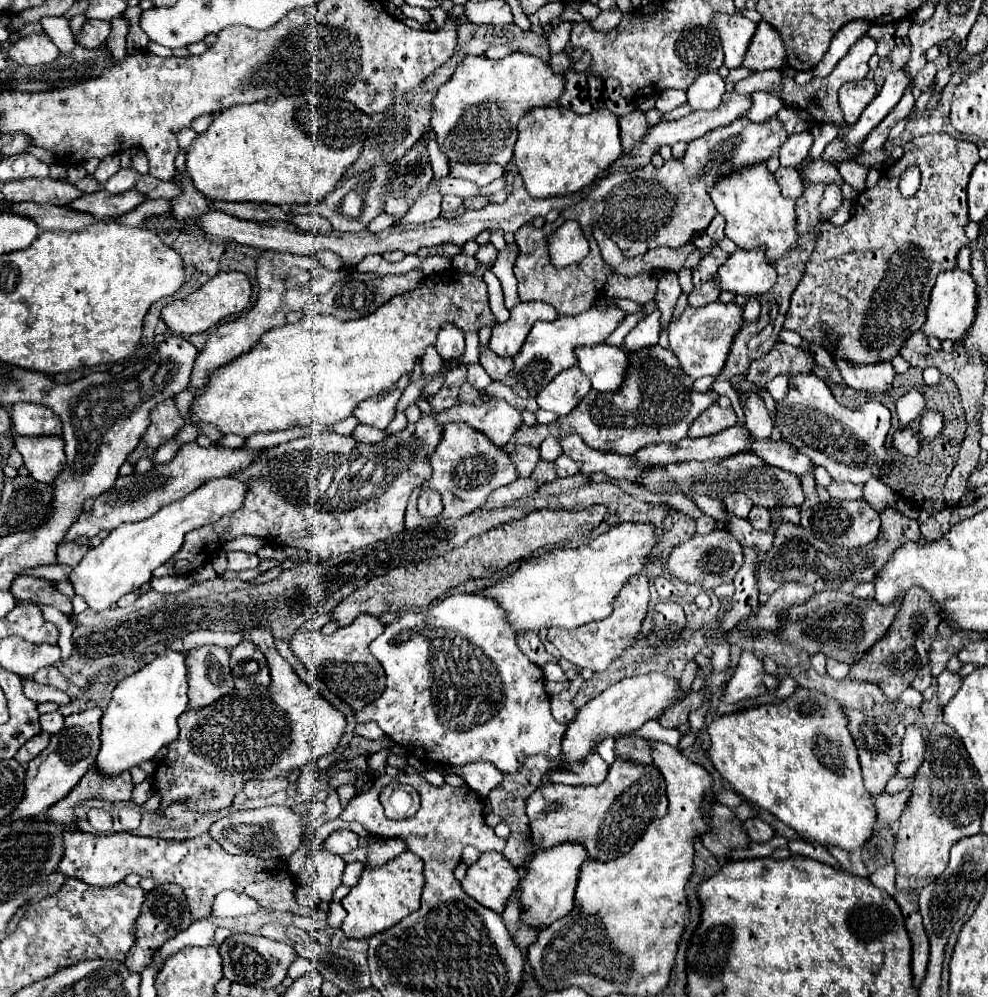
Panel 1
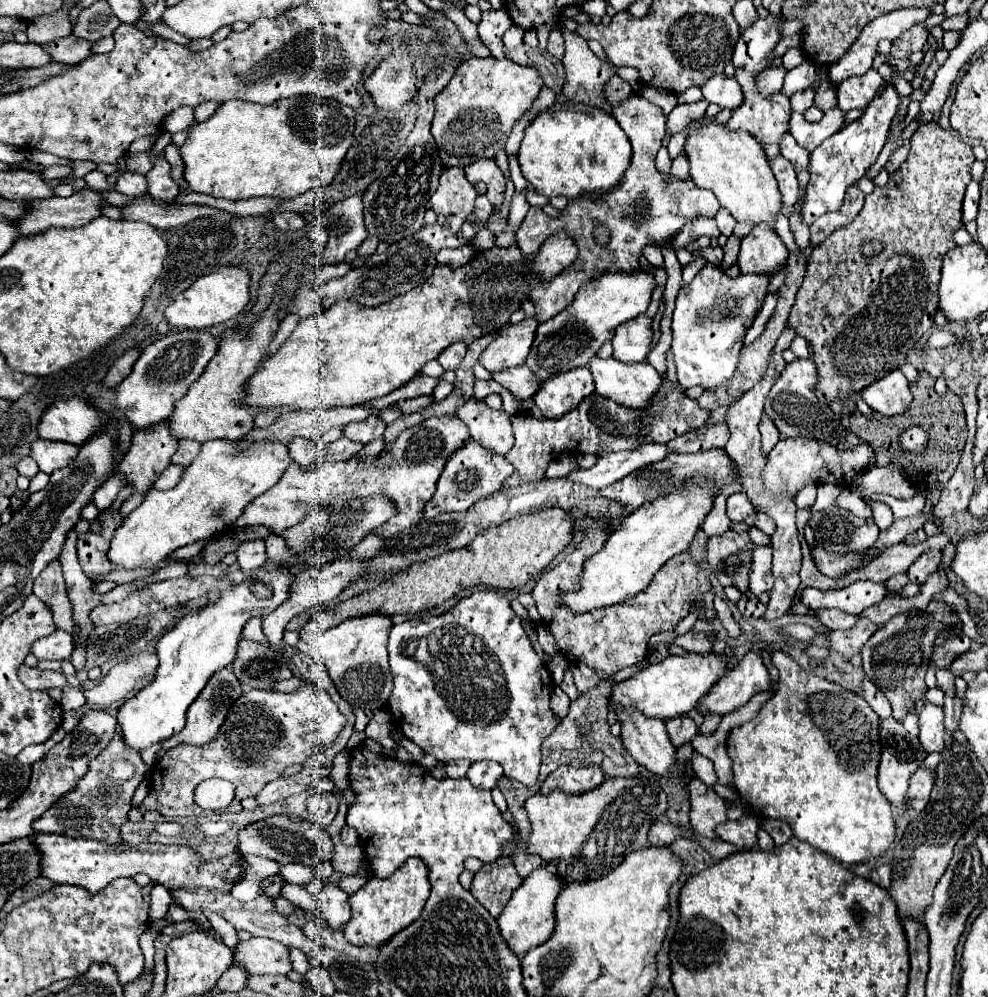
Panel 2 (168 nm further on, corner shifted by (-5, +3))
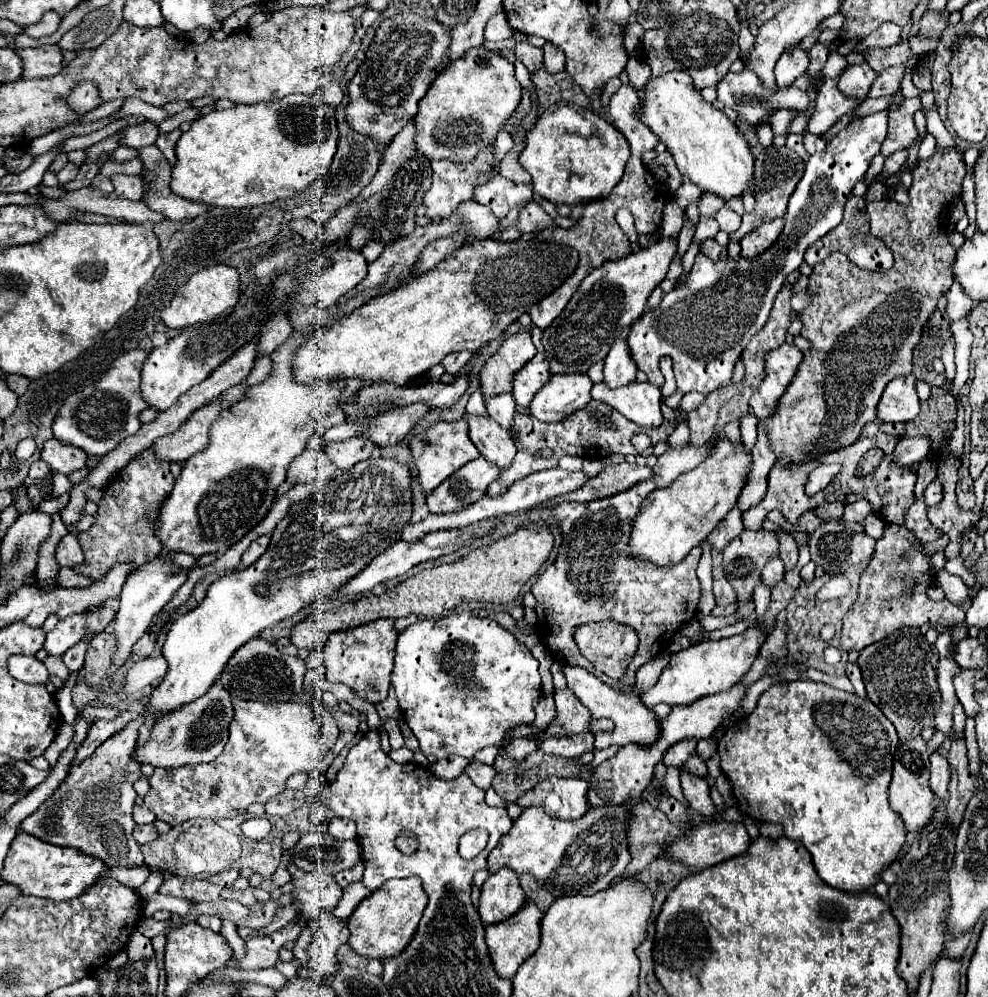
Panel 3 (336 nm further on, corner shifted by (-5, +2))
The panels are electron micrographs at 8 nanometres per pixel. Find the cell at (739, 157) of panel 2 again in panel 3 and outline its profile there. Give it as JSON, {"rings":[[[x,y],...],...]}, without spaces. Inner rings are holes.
{"rings":[[[686,71],[650,77],[642,87],[636,117],[668,147],[682,177],[696,183],[702,191],[712,191],[724,197],[724,201],[730,201],[732,197],[742,197],[742,193],[750,189],[754,179],[754,157],[746,139],[720,109],[702,99]]]}

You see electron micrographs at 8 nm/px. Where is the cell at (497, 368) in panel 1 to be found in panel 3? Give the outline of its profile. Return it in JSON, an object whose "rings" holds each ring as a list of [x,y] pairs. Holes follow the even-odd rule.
{"rings":[[[540,345],[536,357],[534,357],[530,363],[526,363],[526,365],[514,375],[514,391],[512,391],[512,395],[514,395],[516,405],[528,407],[530,401],[532,401],[532,397],[534,397],[534,393],[536,393],[538,389],[542,389],[542,387],[548,383],[550,377],[552,377],[550,365],[548,365],[546,355],[544,355],[544,349],[542,349],[542,345]]]}

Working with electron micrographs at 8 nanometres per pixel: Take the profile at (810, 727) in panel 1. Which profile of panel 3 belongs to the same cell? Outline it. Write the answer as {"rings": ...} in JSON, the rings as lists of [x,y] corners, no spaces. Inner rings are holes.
{"rings":[[[798,679],[798,681],[790,681],[790,683],[772,685],[768,691],[764,691],[760,695],[758,707],[744,721],[740,721],[732,729],[728,729],[724,733],[724,737],[718,741],[720,767],[734,787],[734,795],[738,799],[738,807],[742,809],[742,813],[752,817],[758,823],[766,821],[766,823],[782,825],[784,835],[788,839],[800,841],[810,851],[812,863],[814,863],[820,879],[826,885],[846,891],[846,893],[864,893],[866,889],[876,885],[880,881],[880,873],[898,857],[902,845],[906,843],[906,827],[904,827],[900,815],[896,811],[892,811],[890,803],[888,803],[888,785],[892,781],[892,763],[894,763],[896,751],[898,751],[896,729],[874,703],[870,703],[868,699],[862,699],[858,695],[850,695],[846,691],[838,691],[838,689],[832,689],[824,683],[816,683],[810,679]]]}

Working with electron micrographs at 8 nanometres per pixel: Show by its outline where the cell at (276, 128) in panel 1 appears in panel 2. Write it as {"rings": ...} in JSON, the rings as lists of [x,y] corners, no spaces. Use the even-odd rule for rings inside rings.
{"rings":[[[310,94],[284,98],[268,106],[244,100],[228,100],[216,110],[214,116],[192,126],[184,146],[180,148],[182,160],[186,164],[184,180],[192,192],[202,192],[226,200],[244,200],[256,196],[276,196],[290,200],[312,188],[328,186],[340,172],[344,154],[354,142],[354,114],[356,112],[350,106],[342,106],[336,100],[326,100],[322,96]]]}

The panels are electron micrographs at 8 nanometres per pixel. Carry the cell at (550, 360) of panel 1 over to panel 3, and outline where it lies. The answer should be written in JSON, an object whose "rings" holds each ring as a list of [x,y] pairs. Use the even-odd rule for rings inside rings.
{"rings":[[[662,237],[638,253],[630,253],[618,261],[608,261],[592,271],[572,295],[562,315],[554,319],[542,335],[552,373],[586,373],[596,361],[602,361],[612,343],[642,315],[650,293],[666,277],[676,253],[678,239]]]}

